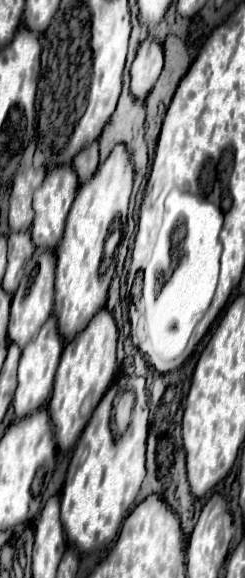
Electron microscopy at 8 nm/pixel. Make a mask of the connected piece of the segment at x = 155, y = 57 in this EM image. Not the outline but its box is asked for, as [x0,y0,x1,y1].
[131,36,163,100]

